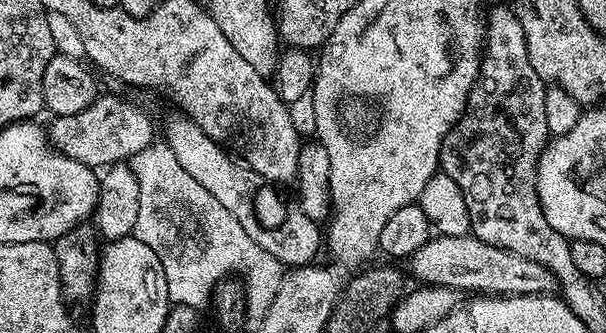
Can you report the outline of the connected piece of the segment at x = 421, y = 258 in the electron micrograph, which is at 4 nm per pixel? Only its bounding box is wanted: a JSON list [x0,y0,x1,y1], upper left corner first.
[408,234,515,296]

